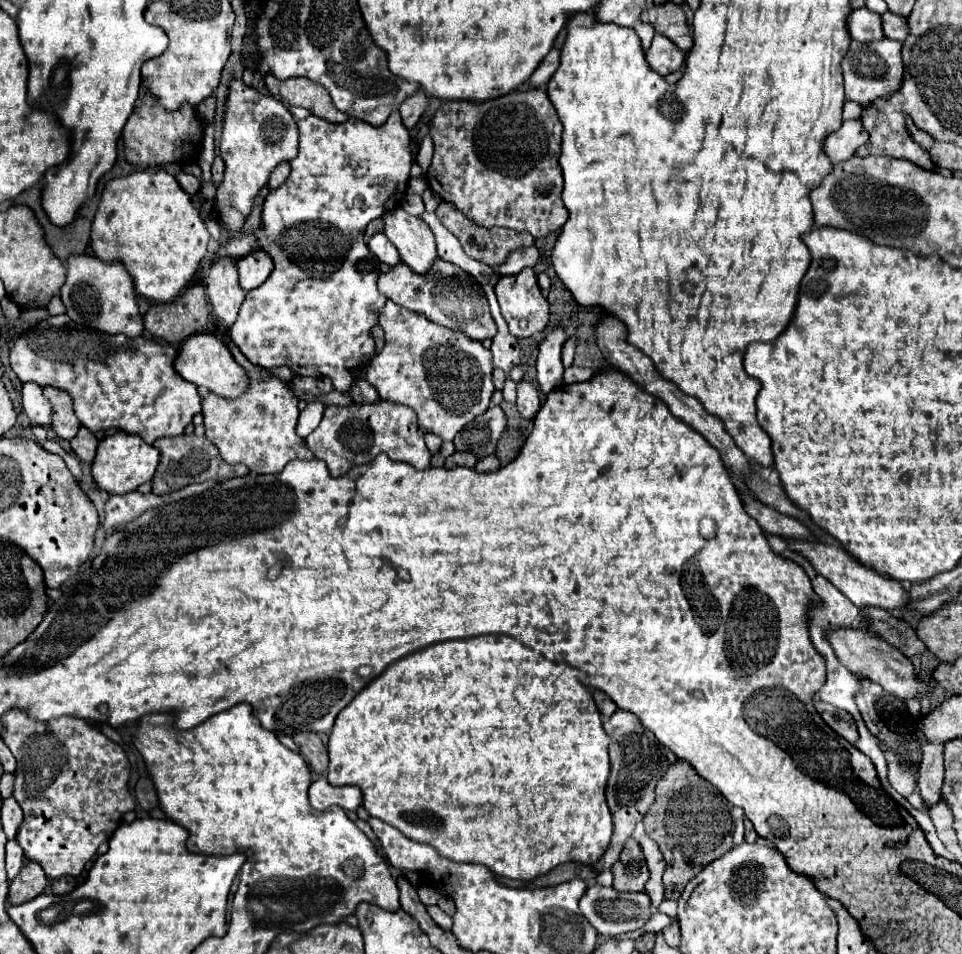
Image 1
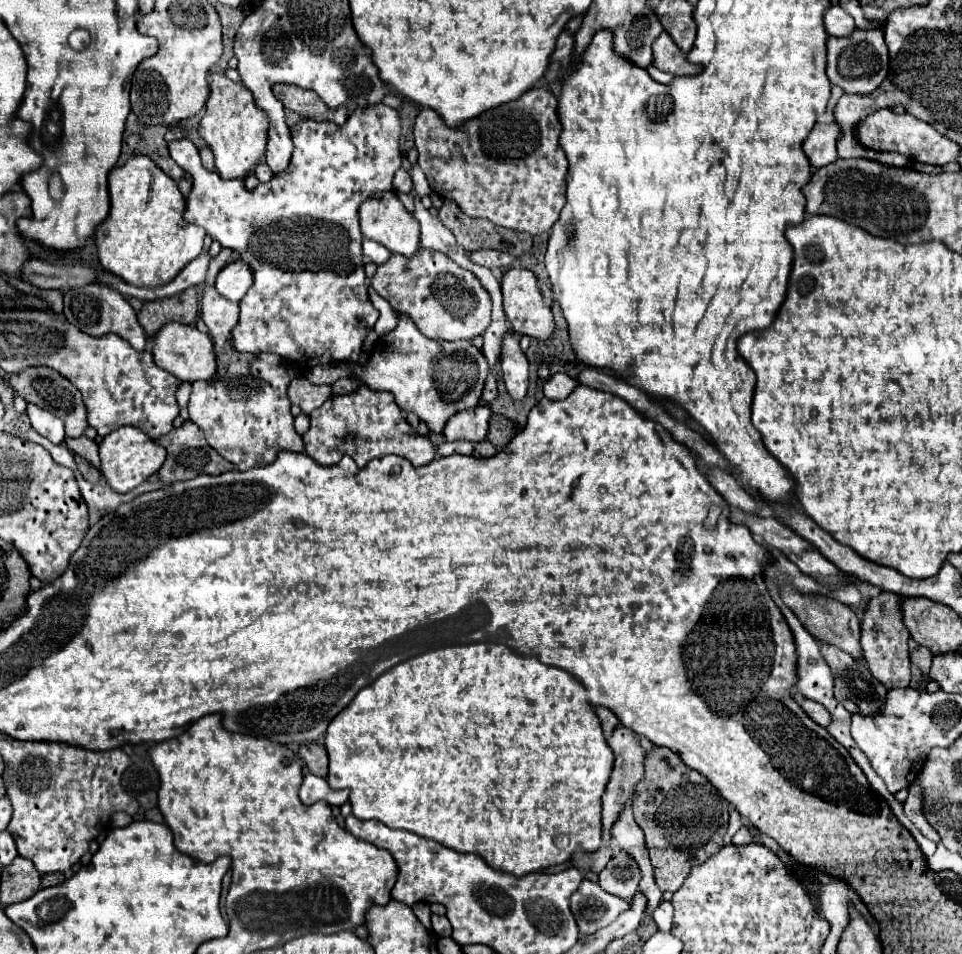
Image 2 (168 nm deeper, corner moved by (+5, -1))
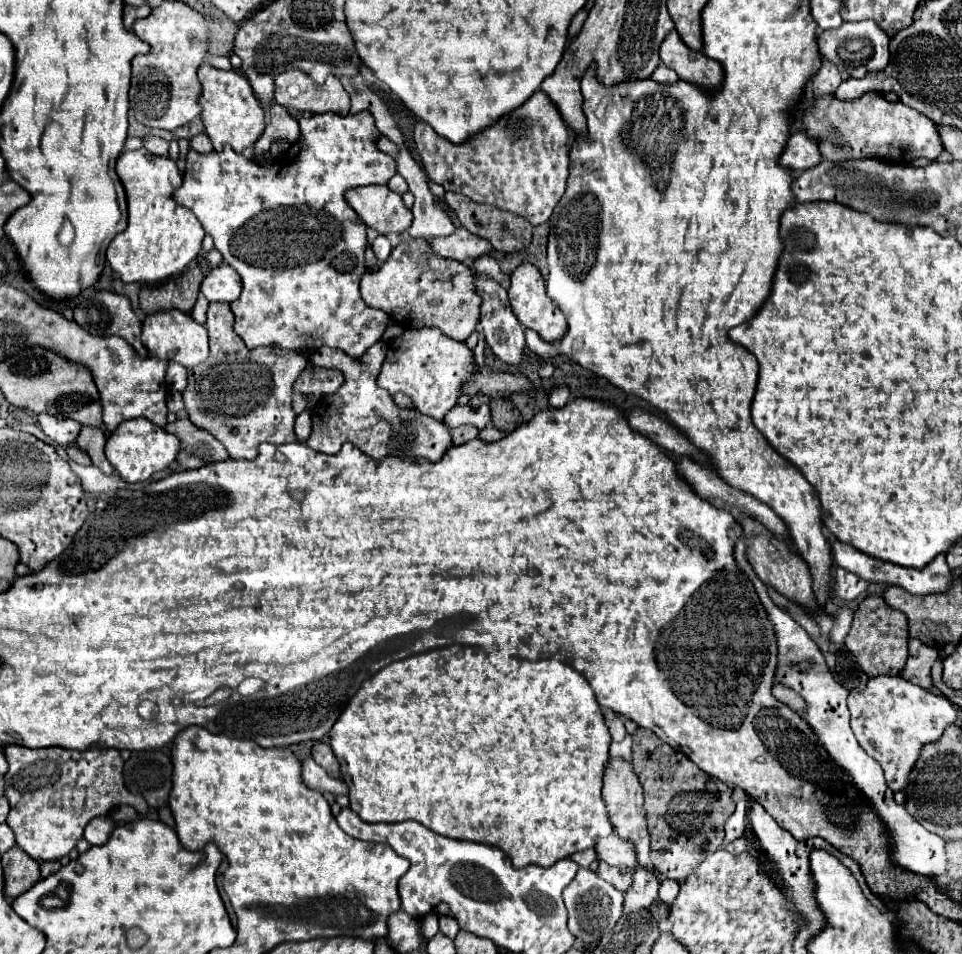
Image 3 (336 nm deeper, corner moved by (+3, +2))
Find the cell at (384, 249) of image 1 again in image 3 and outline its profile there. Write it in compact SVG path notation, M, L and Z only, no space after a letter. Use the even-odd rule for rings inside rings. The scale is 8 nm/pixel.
M376 236L376 240L372 242L372 250L374 250L376 258L378 258L380 262L384 262L384 260L388 258L388 254L390 254L392 246L390 246L390 242L388 242L388 238L386 238L386 236Z

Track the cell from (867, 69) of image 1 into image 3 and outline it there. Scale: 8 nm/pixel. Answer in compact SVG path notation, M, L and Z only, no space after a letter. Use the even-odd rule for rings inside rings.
M872 20L844 22L840 28L824 30L818 36L820 56L826 58L828 62L832 62L842 72L844 78L864 78L870 72L882 72L890 60L888 42L890 42L890 38Z

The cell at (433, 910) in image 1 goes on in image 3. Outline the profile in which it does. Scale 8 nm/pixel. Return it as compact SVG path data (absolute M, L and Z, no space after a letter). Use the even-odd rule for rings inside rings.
M440 916L440 932L442 934L446 934L448 938L456 938L456 934L458 934L458 924L456 924L456 920L452 918L452 916Z

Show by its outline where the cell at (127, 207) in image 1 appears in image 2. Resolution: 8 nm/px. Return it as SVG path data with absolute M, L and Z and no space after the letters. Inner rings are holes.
M134 155L108 175L110 215L96 231L100 263L130 285L150 287L172 281L192 259L202 253L206 231L184 221L184 197L150 157Z

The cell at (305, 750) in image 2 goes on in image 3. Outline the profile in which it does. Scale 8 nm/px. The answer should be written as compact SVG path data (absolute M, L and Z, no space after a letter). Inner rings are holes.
M314 742L312 746L312 758L334 778L340 778L340 766L338 766L338 760L332 752L332 748L326 744L326 742Z

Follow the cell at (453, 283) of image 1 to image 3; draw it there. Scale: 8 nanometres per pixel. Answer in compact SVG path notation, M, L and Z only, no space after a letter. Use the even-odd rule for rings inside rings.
M406 238L404 242L394 246L388 260L376 272L364 274L360 282L360 292L364 302L370 308L384 310L402 328L434 326L434 328L440 328L452 340L466 340L476 330L476 324L480 322L480 298L472 294L472 268L456 260L440 258L432 250L430 242L424 242L424 240Z

